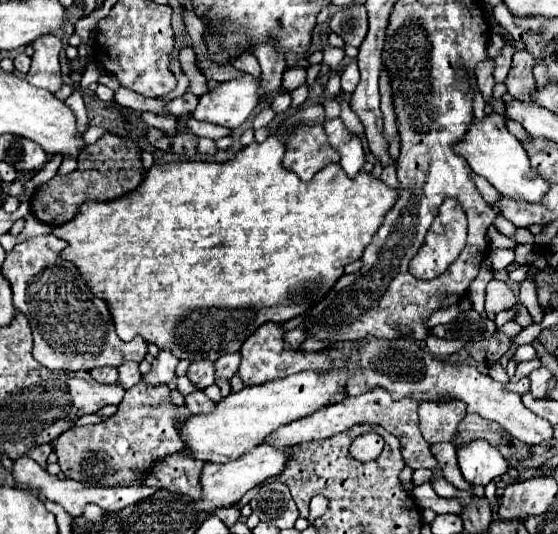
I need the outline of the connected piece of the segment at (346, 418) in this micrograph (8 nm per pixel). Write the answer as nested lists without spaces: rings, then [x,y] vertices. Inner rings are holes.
[[[375,388],[371,392],[365,392],[361,396],[355,398],[345,398],[341,404],[335,404],[331,408],[323,408],[323,412],[315,412],[315,416],[307,416],[307,420],[295,420],[295,424],[287,424],[287,428],[279,428],[279,432],[275,432],[275,436],[269,436],[267,440],[263,440],[263,444],[275,444],[275,448],[283,448],[283,444],[301,444],[307,440],[321,440],[321,438],[329,438],[337,432],[343,432],[355,424],[377,424],[383,426],[387,432],[391,432],[393,436],[399,438],[401,442],[401,456],[405,460],[405,464],[413,470],[417,468],[429,468],[435,470],[435,476],[431,478],[431,486],[437,492],[437,496],[441,498],[457,498],[463,506],[473,498],[469,492],[463,490],[455,490],[453,484],[449,484],[435,460],[435,456],[431,454],[431,446],[423,440],[419,424],[417,424],[417,408],[419,402],[415,400],[401,400],[395,402],[391,400],[391,396],[383,390],[383,388]]]

